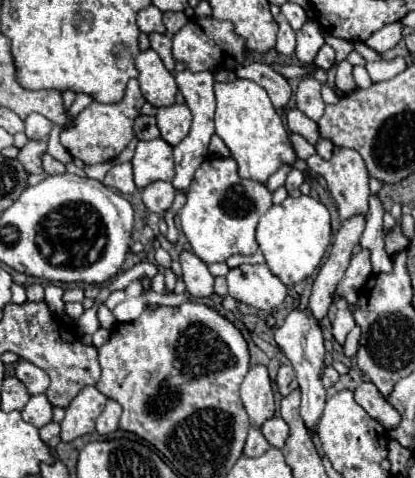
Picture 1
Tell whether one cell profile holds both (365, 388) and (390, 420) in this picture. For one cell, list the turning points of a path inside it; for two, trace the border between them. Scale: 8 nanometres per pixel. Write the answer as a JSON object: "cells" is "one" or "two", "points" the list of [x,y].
{"cells":"one","points":[[377,403]]}

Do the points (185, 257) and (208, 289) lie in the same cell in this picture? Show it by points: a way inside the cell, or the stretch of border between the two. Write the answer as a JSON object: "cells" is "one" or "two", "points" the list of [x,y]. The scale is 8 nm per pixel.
{"cells":"one","points":[[205,285]]}

